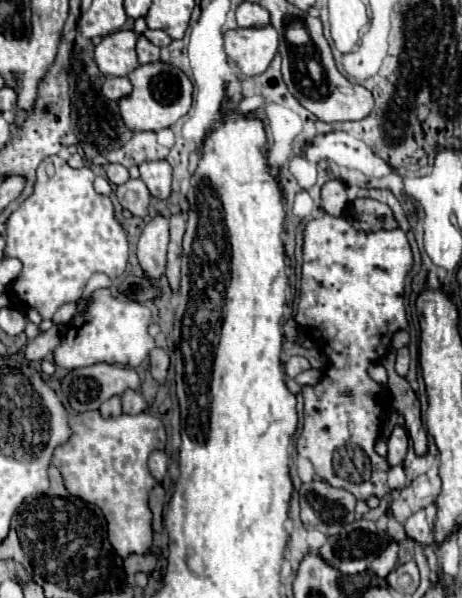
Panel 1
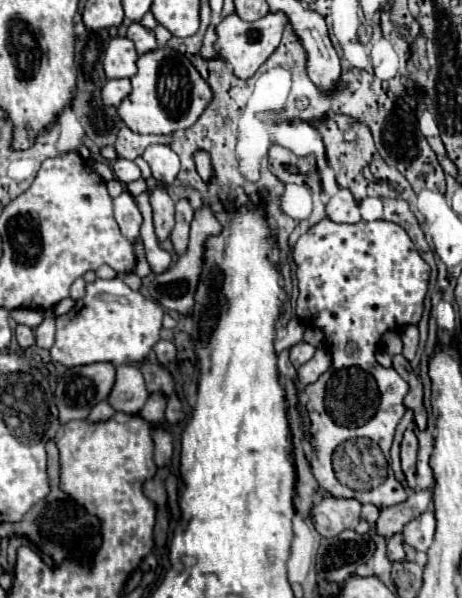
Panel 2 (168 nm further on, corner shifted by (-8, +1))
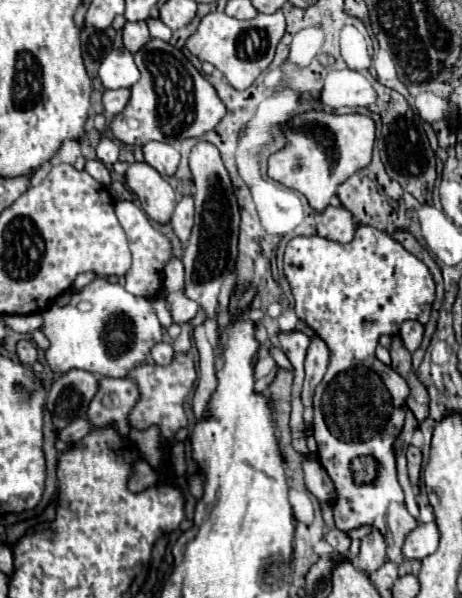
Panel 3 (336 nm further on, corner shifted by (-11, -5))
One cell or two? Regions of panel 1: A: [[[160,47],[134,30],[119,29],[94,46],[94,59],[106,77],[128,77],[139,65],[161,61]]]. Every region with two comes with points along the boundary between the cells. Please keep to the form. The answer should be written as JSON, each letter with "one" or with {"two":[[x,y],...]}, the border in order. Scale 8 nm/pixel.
{"A":{"two":[[139,35],[135,50],[137,61],[140,64]]}}

